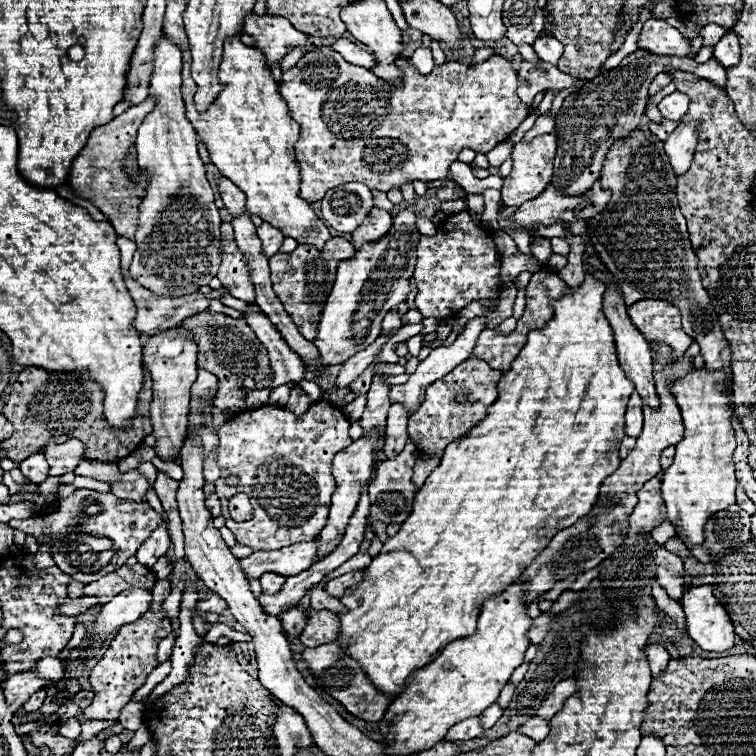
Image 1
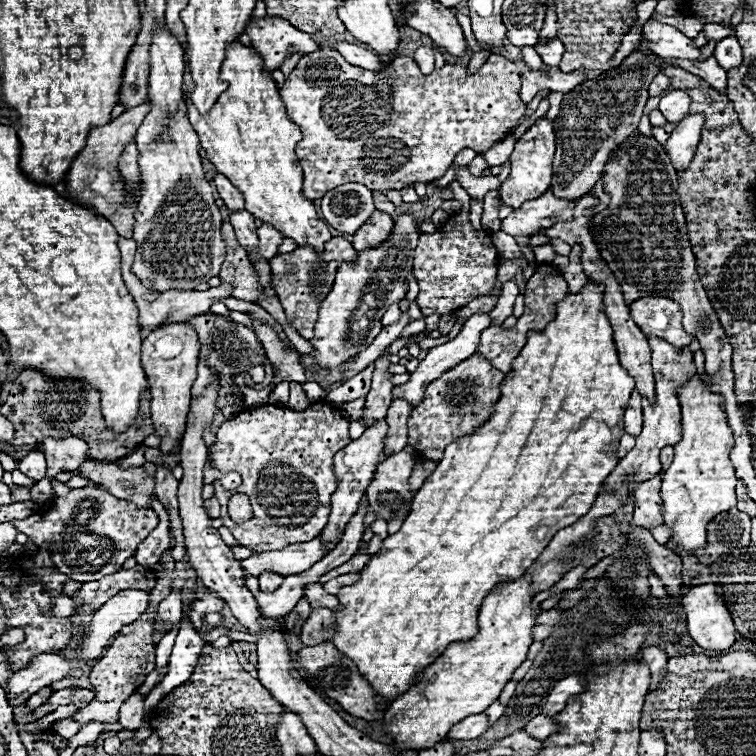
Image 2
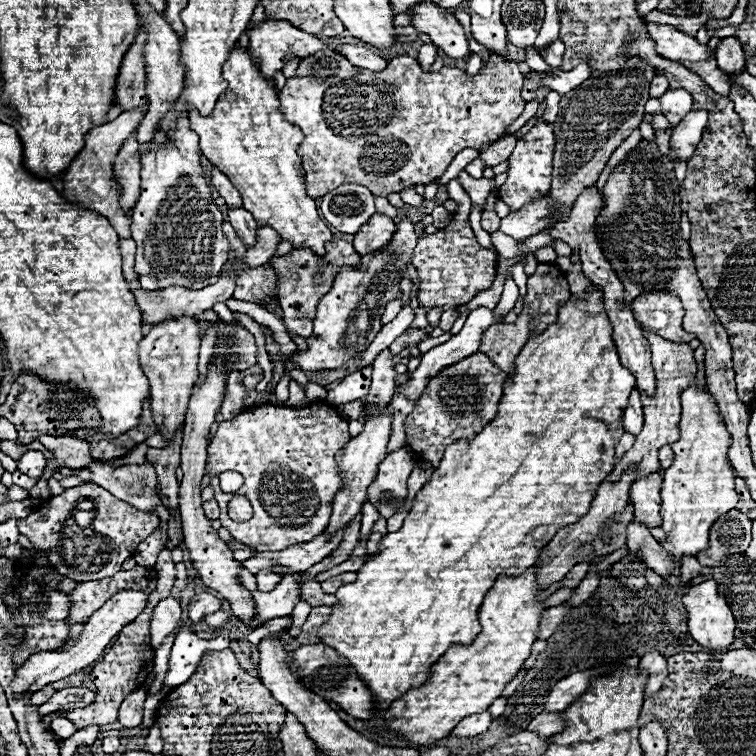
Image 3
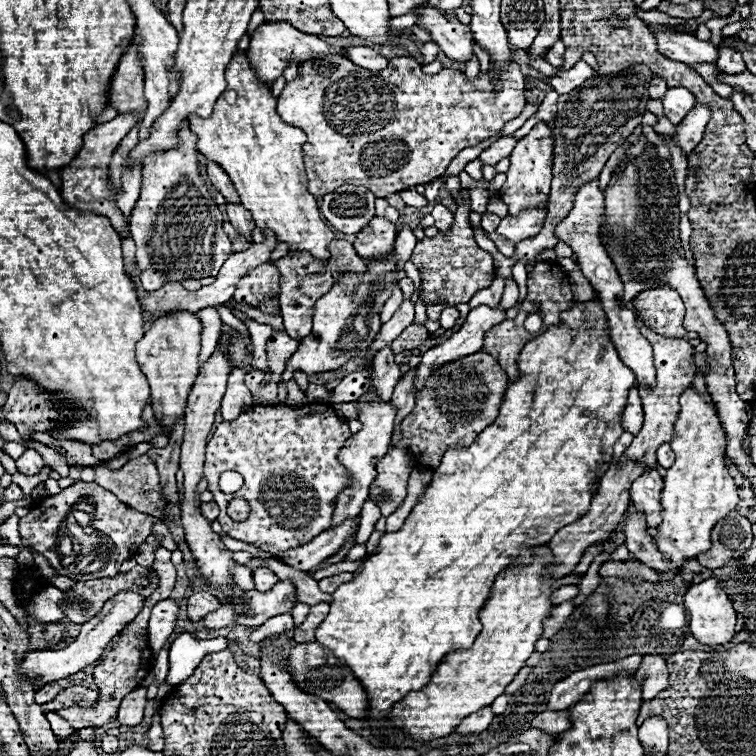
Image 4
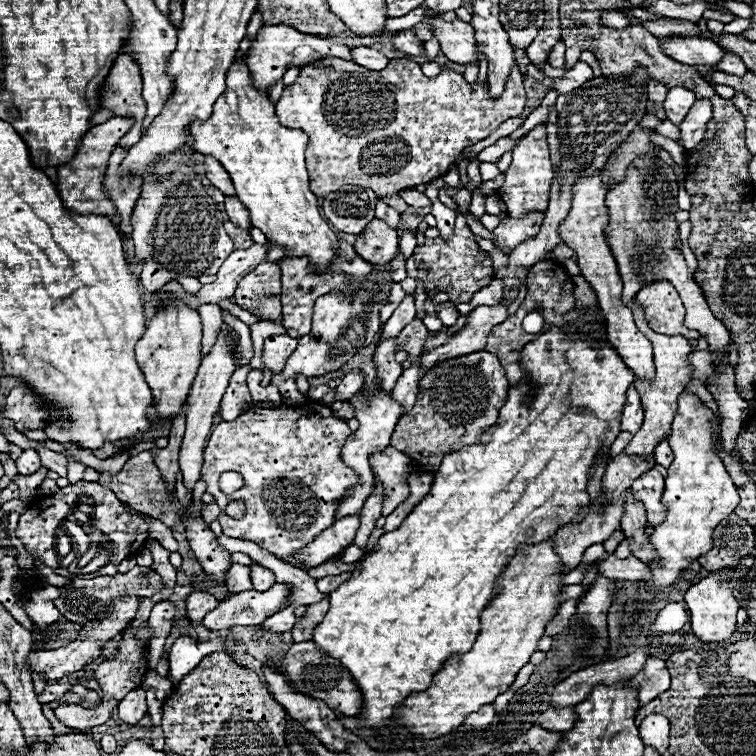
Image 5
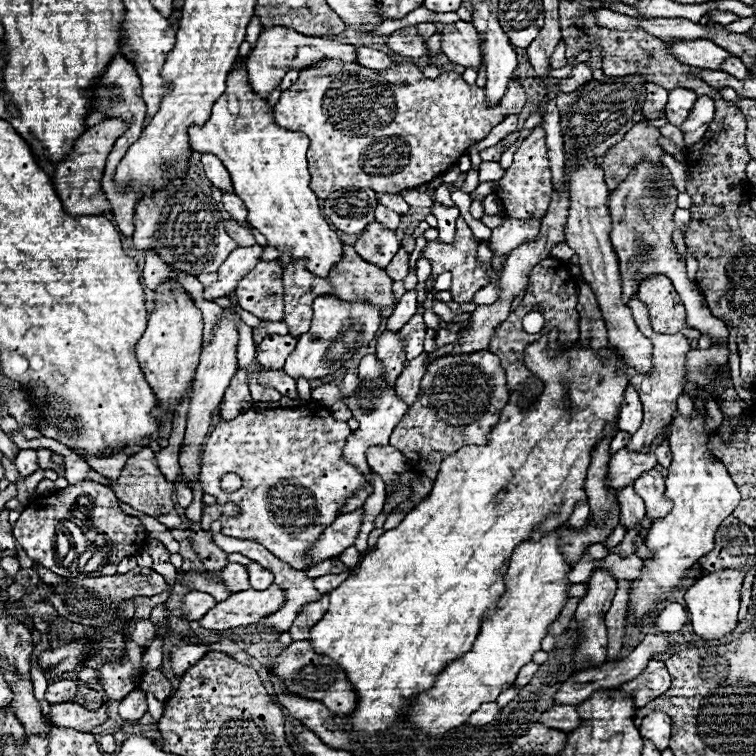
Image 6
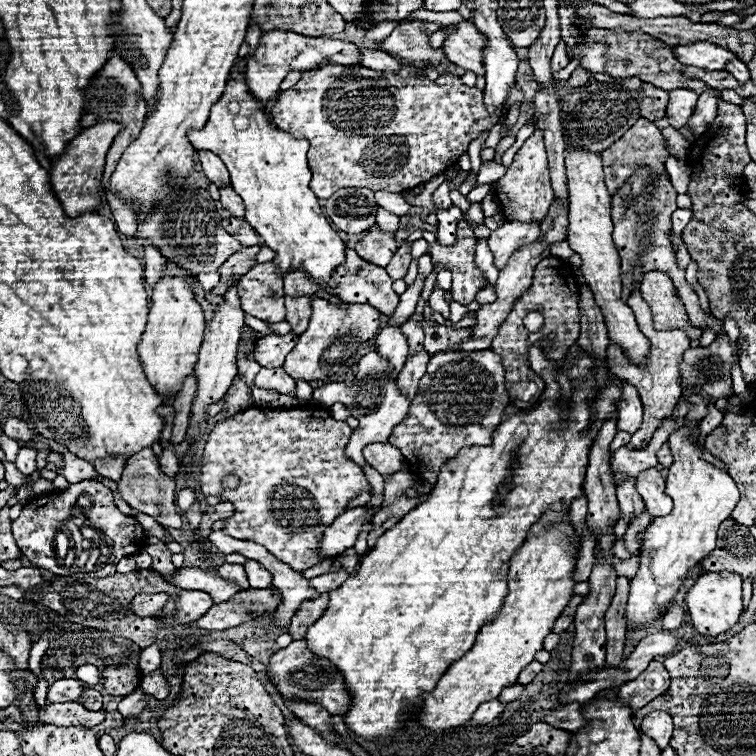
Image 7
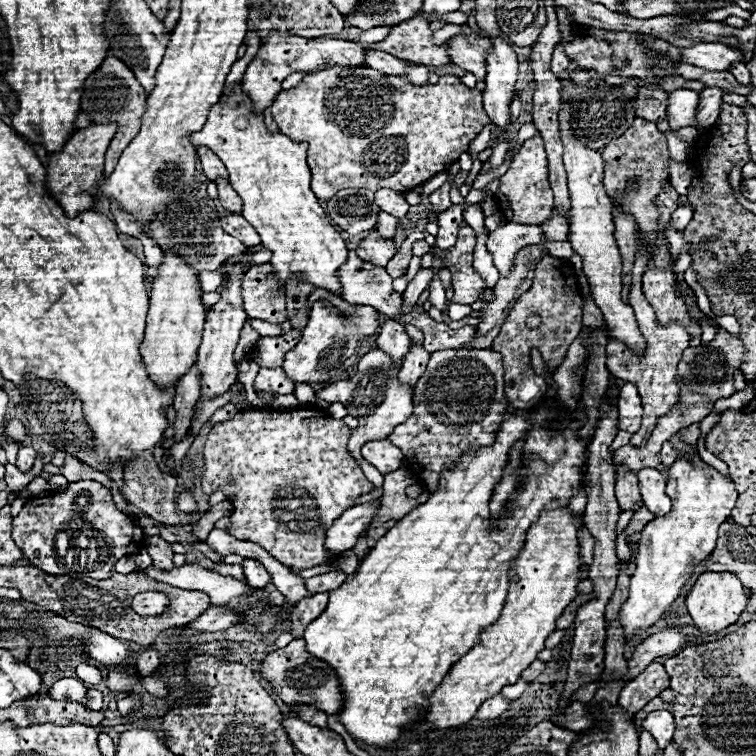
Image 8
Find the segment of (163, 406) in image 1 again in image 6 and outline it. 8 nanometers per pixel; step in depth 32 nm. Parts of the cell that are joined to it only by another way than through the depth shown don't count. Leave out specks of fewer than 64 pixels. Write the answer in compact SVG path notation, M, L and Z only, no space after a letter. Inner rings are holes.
M176 278L166 280L154 294L154 312L148 316L148 328L136 344L136 356L148 384L154 390L158 408L164 412L176 412L178 402L184 398L188 390L186 386L192 382L200 362L202 314ZM172 284L176 284L178 290L170 290Z

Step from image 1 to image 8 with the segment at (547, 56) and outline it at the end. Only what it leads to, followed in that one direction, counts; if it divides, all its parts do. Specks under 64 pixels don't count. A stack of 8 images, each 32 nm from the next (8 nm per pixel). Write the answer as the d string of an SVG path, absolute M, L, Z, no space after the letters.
M558 44L556 50L554 50L554 54L552 54L552 72L554 72L554 74L564 72L564 70L568 68L568 64L570 64L570 58L566 56L566 52L564 52L562 48L564 48L564 46Z

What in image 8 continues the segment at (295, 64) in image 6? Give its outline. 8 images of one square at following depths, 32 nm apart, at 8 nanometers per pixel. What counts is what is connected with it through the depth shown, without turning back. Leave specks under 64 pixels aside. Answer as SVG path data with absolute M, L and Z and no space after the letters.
M274 32L266 36L254 56L254 60L248 64L244 74L244 92L254 102L254 110L264 112L278 92L282 90L282 80L292 72L316 72L318 68L324 68L322 64L338 64L338 66L362 66L364 64L364 48L356 42L348 40L334 40L334 38L300 38L292 36L288 32Z

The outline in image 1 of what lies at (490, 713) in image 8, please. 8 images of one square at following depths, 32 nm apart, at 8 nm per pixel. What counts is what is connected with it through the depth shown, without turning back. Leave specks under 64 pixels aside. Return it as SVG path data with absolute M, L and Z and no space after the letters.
M470 718L470 720L462 720L458 724L454 724L448 734L444 736L444 742L458 742L458 740L472 740L476 736L480 736L484 730L478 722L478 718Z

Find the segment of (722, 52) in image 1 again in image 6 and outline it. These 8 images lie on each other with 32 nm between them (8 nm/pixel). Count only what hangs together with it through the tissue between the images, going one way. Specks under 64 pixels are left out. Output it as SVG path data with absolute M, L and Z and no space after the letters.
M730 56L730 58L726 58L726 60L722 62L722 72L728 72L728 74L732 74L732 76L738 76L740 80L748 76L748 68L746 68L746 66L742 64L742 60L736 58L736 56Z

